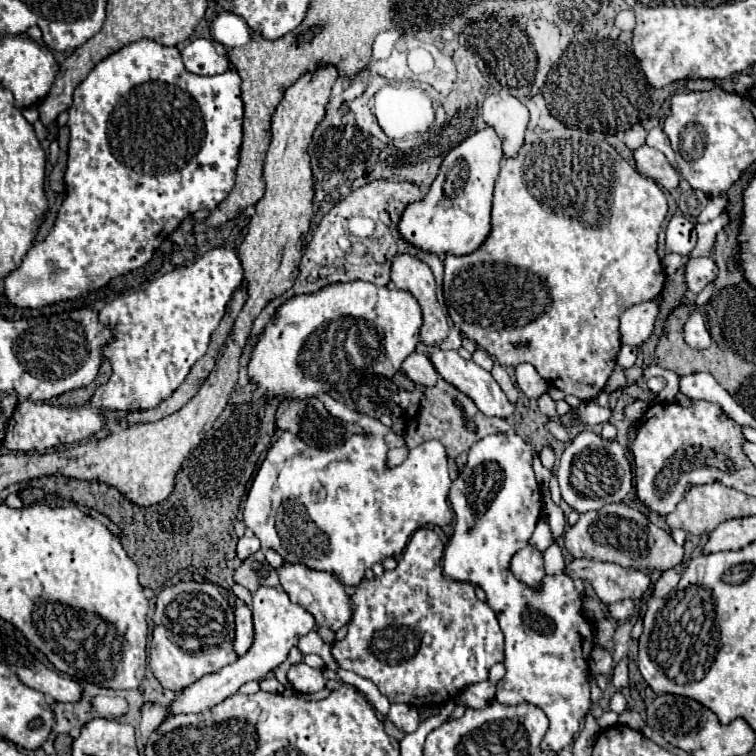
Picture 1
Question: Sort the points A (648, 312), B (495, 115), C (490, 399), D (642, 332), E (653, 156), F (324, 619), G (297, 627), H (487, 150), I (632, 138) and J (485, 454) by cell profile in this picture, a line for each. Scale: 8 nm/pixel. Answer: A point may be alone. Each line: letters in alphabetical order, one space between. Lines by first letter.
A D
B
C
E
F
G
H
I
J

